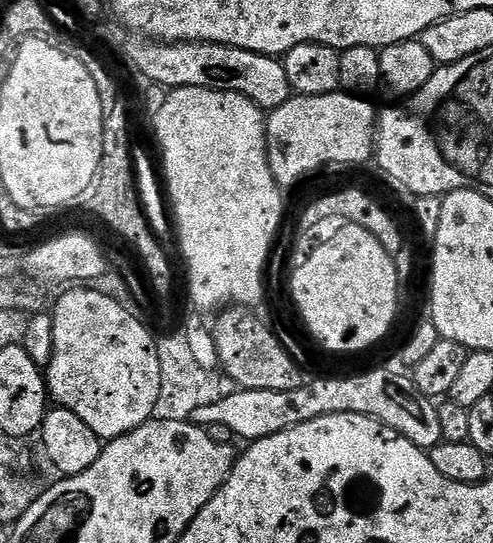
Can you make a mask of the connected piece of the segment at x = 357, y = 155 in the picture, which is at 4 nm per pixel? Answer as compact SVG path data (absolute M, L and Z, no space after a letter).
M344 91L310 97L294 95L287 99L287 103L283 103L283 107L272 110L265 123L265 142L269 166L277 184L282 187L297 185L308 173L324 165L361 165L368 157L370 160L375 153L375 126L379 113L376 108L373 110L369 101L372 100Z

